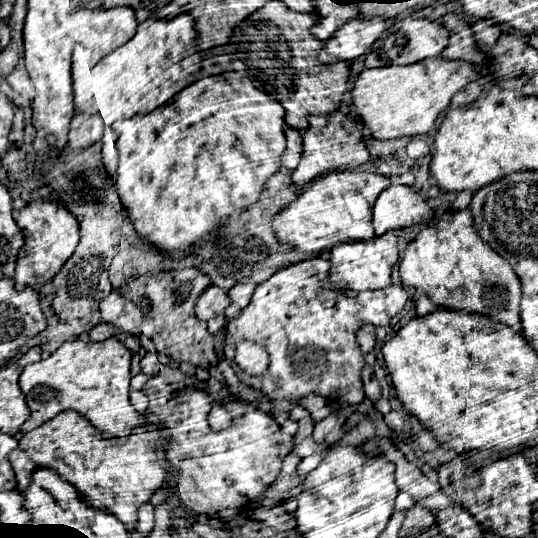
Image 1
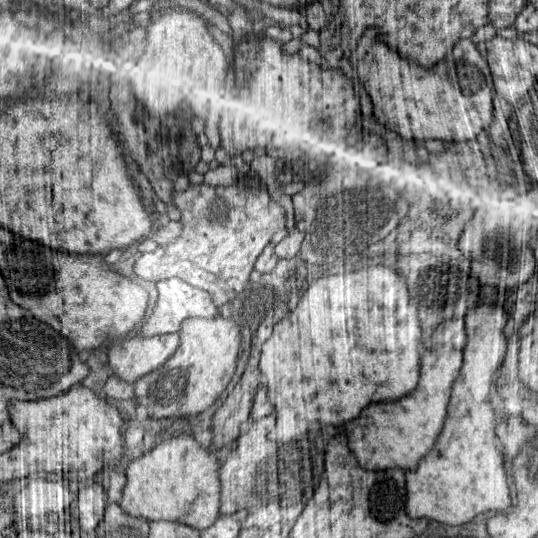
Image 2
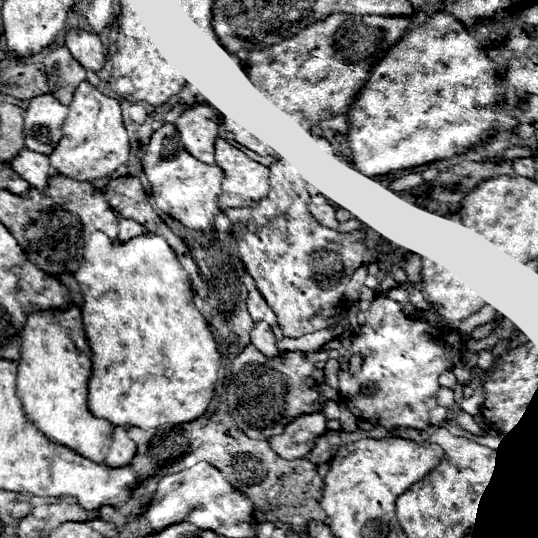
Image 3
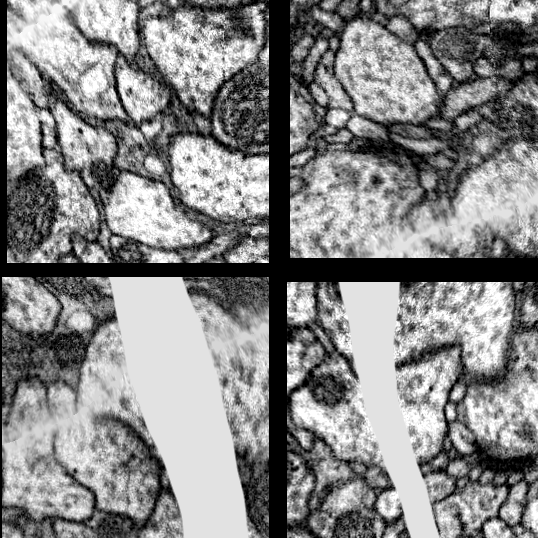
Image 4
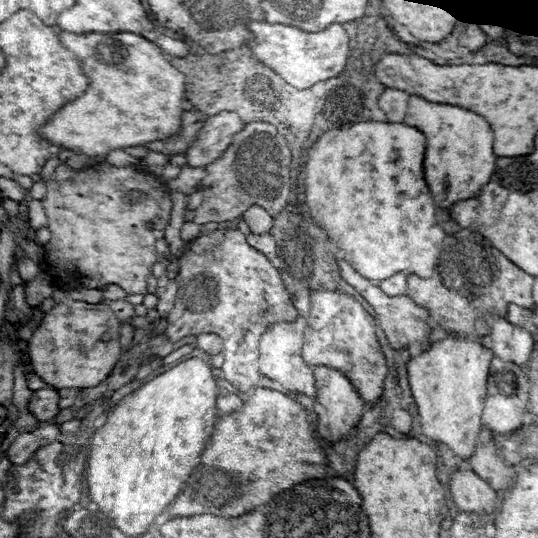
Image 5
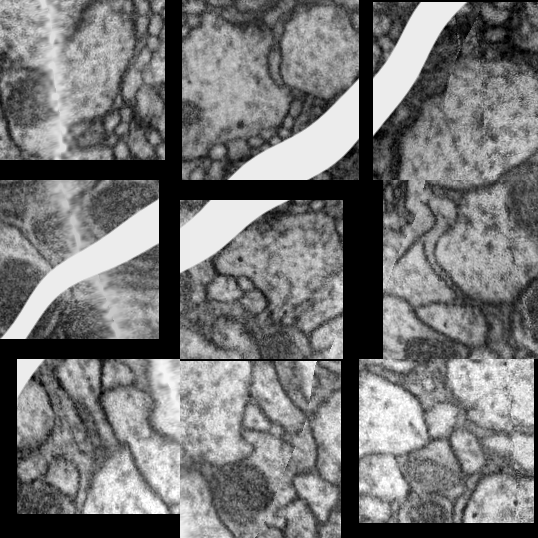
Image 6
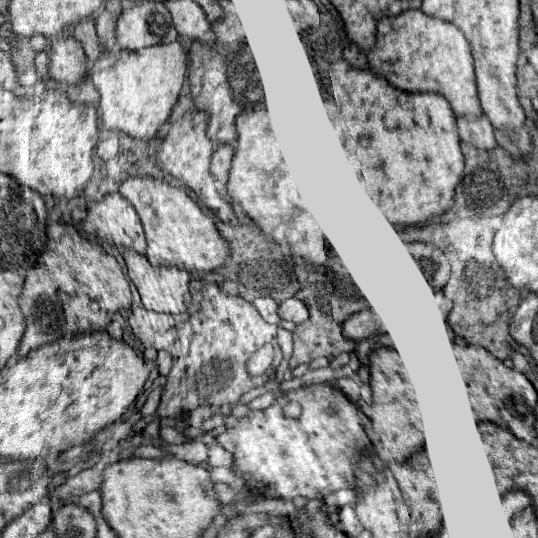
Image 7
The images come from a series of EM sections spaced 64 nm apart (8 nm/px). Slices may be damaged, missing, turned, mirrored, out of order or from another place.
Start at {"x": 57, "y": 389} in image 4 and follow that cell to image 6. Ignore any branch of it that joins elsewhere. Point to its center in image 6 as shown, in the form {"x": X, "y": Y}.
{"x": 115, "y": 374}

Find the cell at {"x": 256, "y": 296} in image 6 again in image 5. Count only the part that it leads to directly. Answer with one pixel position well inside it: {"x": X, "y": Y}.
{"x": 265, "y": 244}

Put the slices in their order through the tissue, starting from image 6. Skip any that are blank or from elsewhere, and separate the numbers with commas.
6, 2, 3, 5, 7, 1, 4

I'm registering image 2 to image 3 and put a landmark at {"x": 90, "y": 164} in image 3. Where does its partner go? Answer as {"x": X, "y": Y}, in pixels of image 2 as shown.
{"x": 197, "y": 484}

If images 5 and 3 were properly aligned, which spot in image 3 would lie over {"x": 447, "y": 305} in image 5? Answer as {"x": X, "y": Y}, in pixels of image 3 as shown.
{"x": 82, "y": 203}

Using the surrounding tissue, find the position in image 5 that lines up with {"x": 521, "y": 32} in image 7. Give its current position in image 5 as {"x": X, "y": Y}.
{"x": 500, "y": 61}

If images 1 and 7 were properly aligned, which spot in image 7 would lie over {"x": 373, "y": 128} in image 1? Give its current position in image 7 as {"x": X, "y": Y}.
{"x": 155, "y": 119}

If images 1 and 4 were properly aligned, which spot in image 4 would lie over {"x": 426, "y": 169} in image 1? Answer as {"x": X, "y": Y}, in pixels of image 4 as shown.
{"x": 166, "y": 147}

